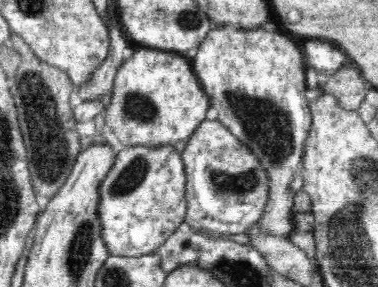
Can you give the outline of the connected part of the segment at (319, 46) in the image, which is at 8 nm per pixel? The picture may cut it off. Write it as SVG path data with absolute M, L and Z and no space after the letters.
M307 41L301 48L307 64L328 77L349 62L343 50L329 41Z

